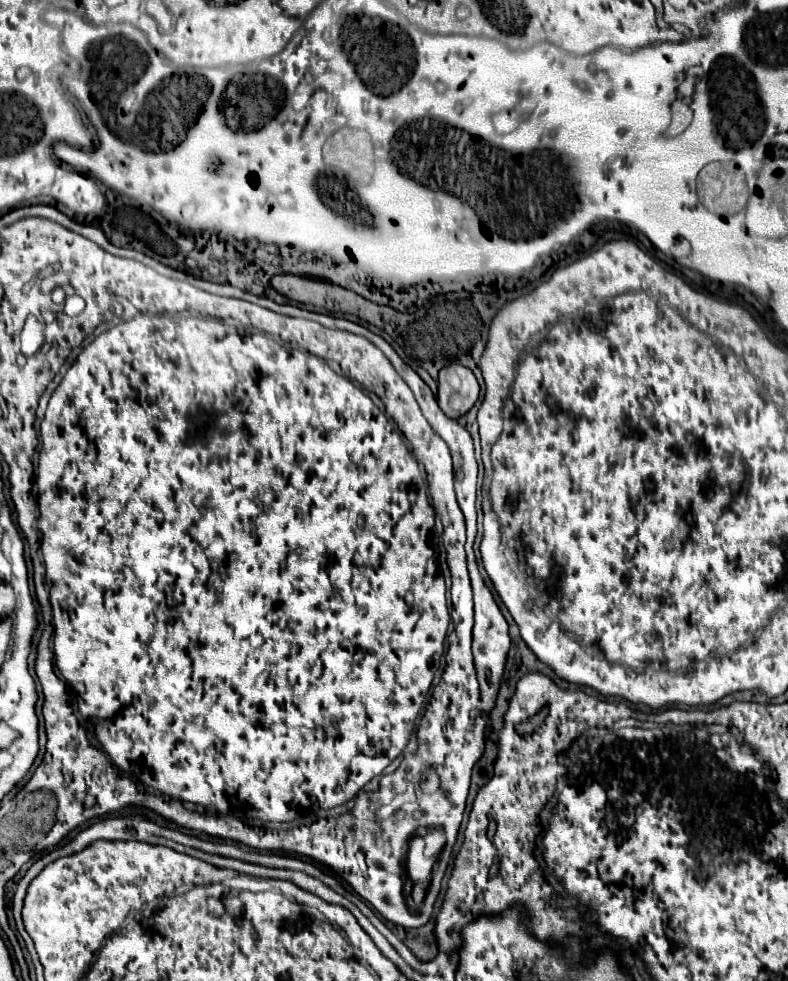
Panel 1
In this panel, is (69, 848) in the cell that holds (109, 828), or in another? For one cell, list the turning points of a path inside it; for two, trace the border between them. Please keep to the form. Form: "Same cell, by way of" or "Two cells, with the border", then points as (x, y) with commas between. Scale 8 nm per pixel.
Same cell, by way of (89, 834)

